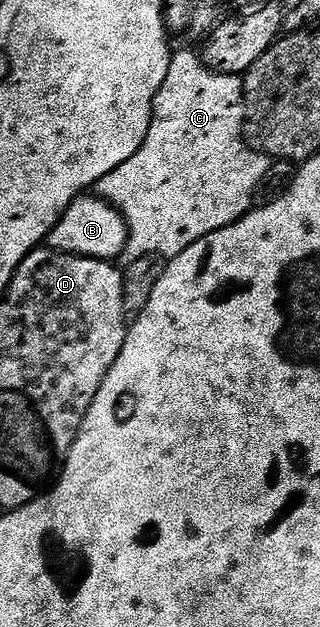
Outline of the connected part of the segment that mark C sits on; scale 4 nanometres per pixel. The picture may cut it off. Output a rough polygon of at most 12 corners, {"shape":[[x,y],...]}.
{"shape":[[176,51],[141,150],[93,189],[125,256],[242,220],[273,160],[243,81]]}

